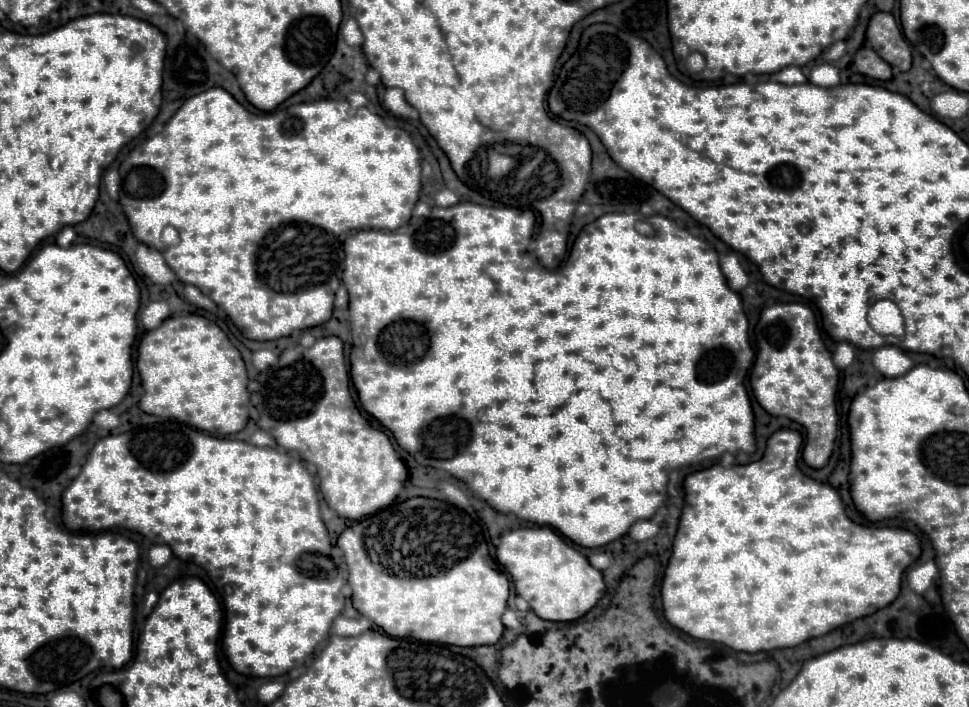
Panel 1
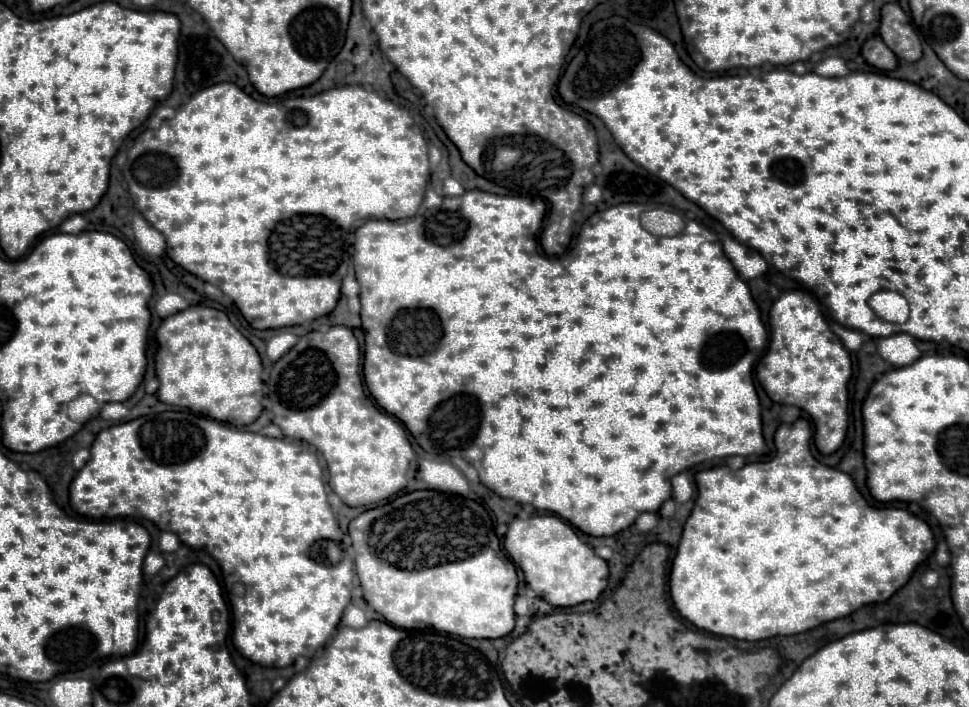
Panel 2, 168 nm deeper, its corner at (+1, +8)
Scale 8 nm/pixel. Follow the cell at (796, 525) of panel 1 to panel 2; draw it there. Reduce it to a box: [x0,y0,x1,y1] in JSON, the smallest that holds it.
[669,418,935,642]

